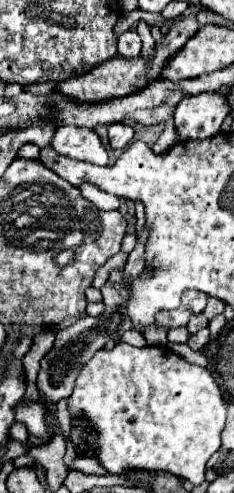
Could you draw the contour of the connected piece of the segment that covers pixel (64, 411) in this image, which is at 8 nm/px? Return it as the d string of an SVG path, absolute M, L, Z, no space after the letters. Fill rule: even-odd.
M67 398L61 399L57 404L56 412L58 427L61 431L58 434L63 436L63 438L69 438L71 430L71 416L69 412L69 407L67 406Z

